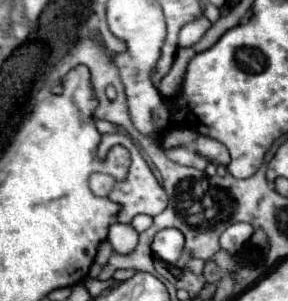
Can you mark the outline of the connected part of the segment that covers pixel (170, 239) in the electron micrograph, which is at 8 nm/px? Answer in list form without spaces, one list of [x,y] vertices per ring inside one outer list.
[[[176,228],[160,230],[152,242],[152,252],[166,264],[176,264],[176,260],[182,254],[182,248],[184,248],[184,236]]]

